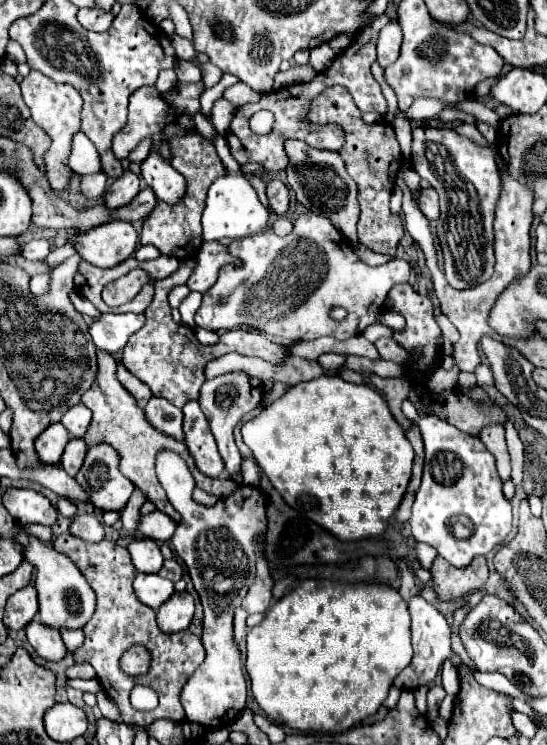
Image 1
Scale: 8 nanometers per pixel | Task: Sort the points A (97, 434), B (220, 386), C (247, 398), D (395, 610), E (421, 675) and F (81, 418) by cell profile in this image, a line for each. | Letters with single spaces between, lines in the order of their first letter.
A
B C
D
E
F

